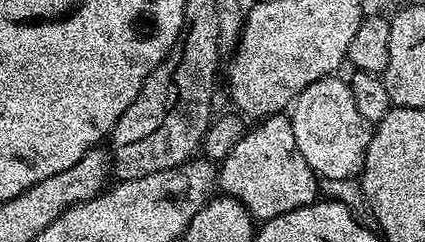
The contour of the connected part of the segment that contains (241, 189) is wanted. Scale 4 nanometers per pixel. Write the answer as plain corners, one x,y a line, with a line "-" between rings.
285,114
266,116
256,126
250,127
235,150
220,161
220,191
241,203
257,222
314,203
319,196
319,177
307,166
307,158
299,154
292,119

